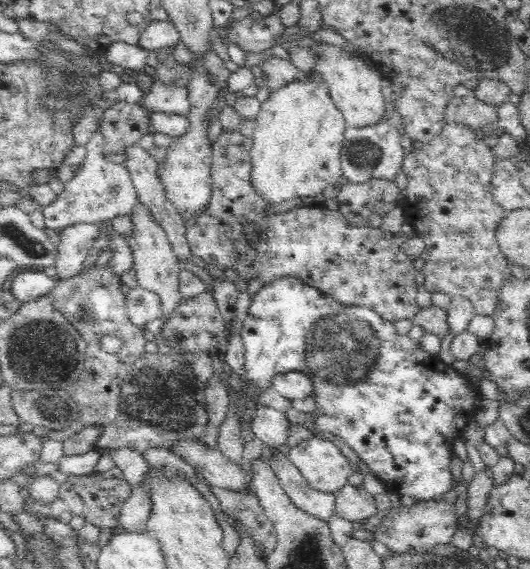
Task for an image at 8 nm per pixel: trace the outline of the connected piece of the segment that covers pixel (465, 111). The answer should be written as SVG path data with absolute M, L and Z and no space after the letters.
M473 90L467 96L452 98L445 110L446 122L461 121L474 129L481 129L496 118L499 118L496 106L480 100Z

